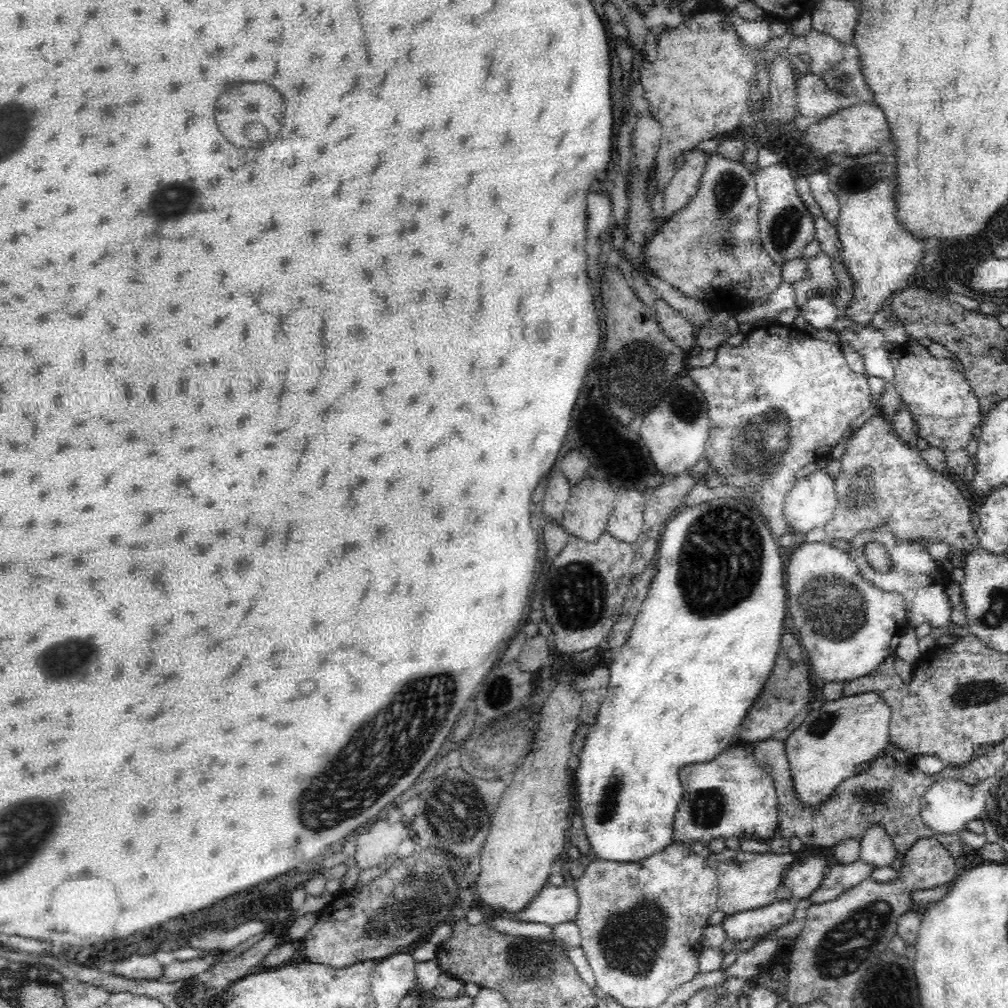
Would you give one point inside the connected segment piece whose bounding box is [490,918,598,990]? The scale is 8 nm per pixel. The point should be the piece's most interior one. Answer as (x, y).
(534, 930)

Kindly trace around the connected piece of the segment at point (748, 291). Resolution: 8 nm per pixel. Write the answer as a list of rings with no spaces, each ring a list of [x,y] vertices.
[[[718,152],[710,154],[710,158],[706,160],[698,192],[692,196],[692,200],[670,220],[662,222],[652,242],[648,242],[648,246],[644,248],[644,260],[646,268],[656,278],[672,284],[672,288],[686,298],[712,304],[730,296],[736,308],[748,306],[748,302],[766,300],[784,284],[780,266],[770,260],[768,250],[760,240],[760,194],[756,186],[756,176],[748,168],[744,168],[742,162],[728,160]]]

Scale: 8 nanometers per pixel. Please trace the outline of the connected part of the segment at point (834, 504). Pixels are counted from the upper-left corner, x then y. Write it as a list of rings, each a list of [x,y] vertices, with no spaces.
[[[822,470],[796,480],[786,496],[784,516],[794,534],[808,536],[816,528],[826,528],[840,506],[832,476]]]

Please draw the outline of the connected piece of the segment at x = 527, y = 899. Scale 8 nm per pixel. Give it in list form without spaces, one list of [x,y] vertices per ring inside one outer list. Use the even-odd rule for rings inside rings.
[[[560,682],[548,694],[546,704],[538,708],[540,722],[532,750],[514,772],[514,780],[492,816],[492,826],[482,848],[484,872],[478,880],[478,896],[496,910],[504,908],[516,912],[514,916],[522,914],[548,884],[552,862],[570,846],[566,842],[566,832],[572,826],[572,816],[568,814],[572,794],[568,760],[572,756],[574,734],[580,726],[580,710],[582,698],[574,682],[566,686]],[[556,800],[560,800],[560,804]]]

